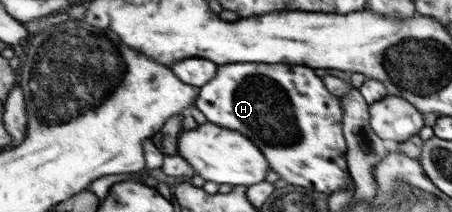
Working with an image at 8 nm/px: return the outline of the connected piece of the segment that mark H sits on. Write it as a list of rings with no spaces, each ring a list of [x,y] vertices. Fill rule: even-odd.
[[[294,63],[226,64],[218,67],[212,81],[201,87],[196,106],[208,122],[249,136],[265,153],[274,173],[278,173],[288,184],[322,191],[324,195],[350,187],[348,183],[353,178],[349,172],[349,146],[344,136],[344,106],[341,99],[325,86],[324,79],[314,72],[314,68]]]

